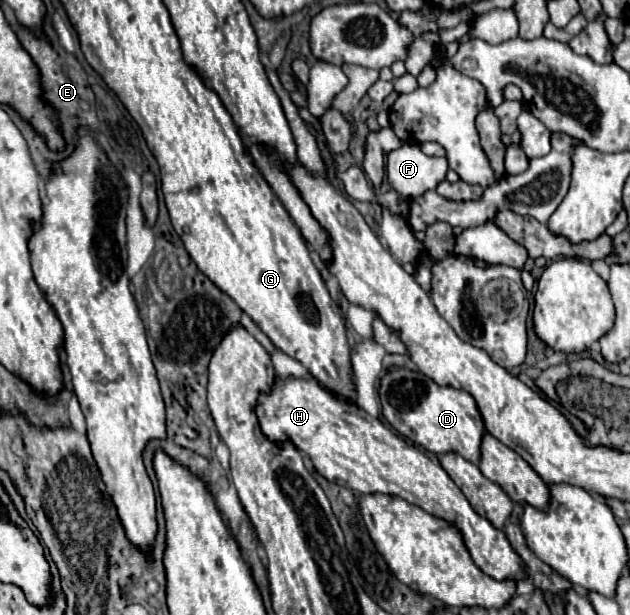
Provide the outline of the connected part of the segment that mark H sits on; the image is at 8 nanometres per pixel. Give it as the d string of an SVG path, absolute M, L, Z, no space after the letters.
M276 376L272 390L258 396L256 414L266 438L278 446L290 440L298 450L308 454L316 472L326 480L358 494L380 492L400 496L428 514L454 524L462 534L474 564L494 580L520 582L528 576L522 558L512 548L504 530L494 528L486 518L474 512L444 468L438 462L434 464L424 450L402 440L362 408L342 402L328 390L320 388L314 380Z

